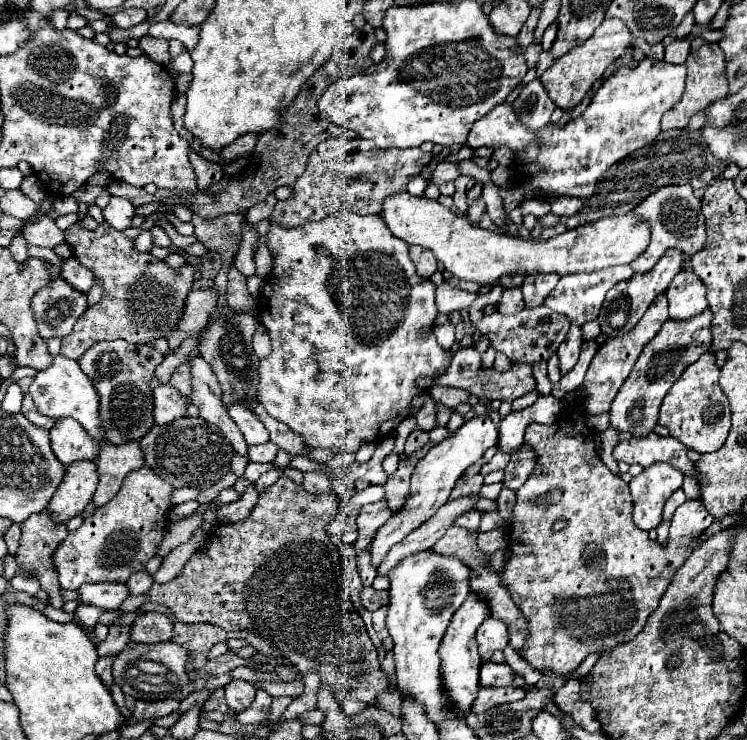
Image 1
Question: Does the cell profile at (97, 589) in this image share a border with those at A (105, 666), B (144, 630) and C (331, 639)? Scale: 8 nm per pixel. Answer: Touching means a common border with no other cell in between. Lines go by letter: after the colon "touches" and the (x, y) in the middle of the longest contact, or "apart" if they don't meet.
A: apart
B: apart
C: touches (122, 602)

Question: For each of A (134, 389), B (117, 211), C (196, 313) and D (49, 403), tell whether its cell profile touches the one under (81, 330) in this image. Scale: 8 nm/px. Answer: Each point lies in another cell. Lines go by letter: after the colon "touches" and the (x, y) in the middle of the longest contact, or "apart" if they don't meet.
A: touches (112, 339)
B: touches (112, 226)
C: touches (182, 308)
D: touches (68, 356)

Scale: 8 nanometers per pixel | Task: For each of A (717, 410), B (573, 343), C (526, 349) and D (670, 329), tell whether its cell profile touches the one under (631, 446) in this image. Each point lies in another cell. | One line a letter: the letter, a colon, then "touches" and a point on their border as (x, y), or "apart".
A: touches (679, 441)
B: apart
C: apart
D: touches (643, 435)

